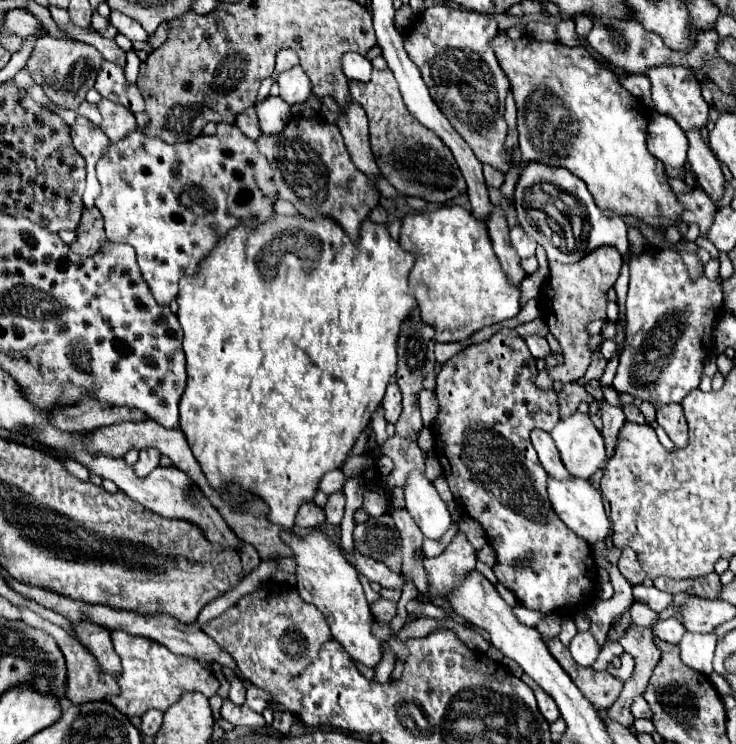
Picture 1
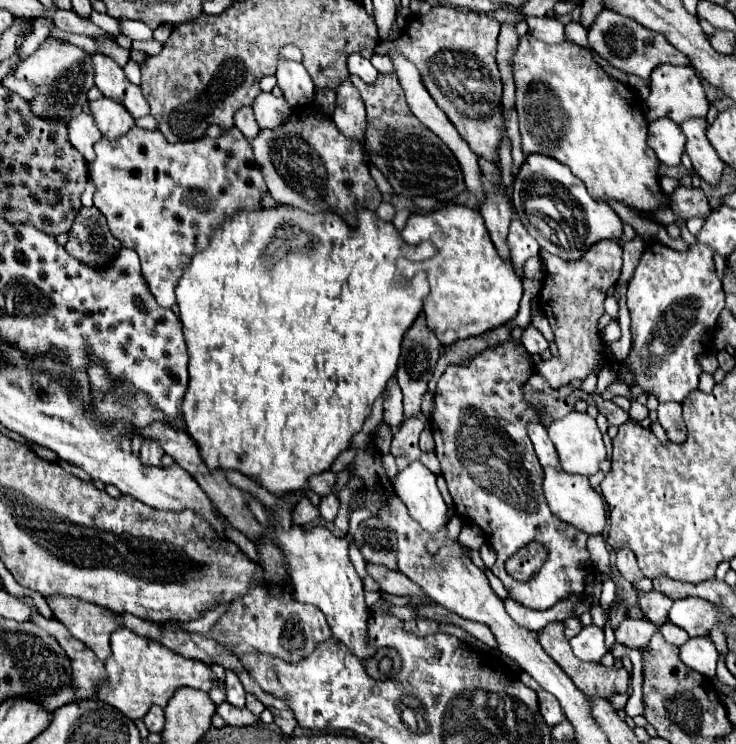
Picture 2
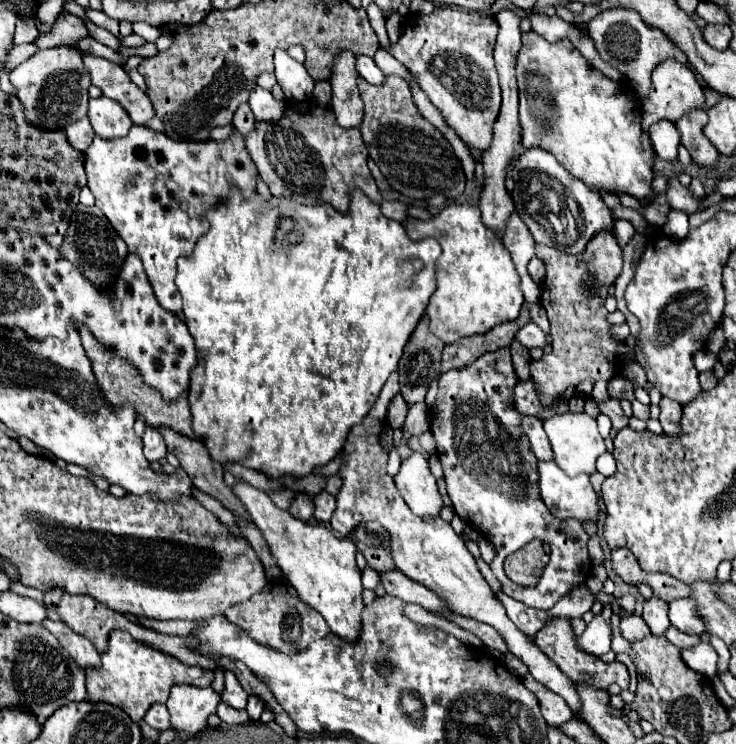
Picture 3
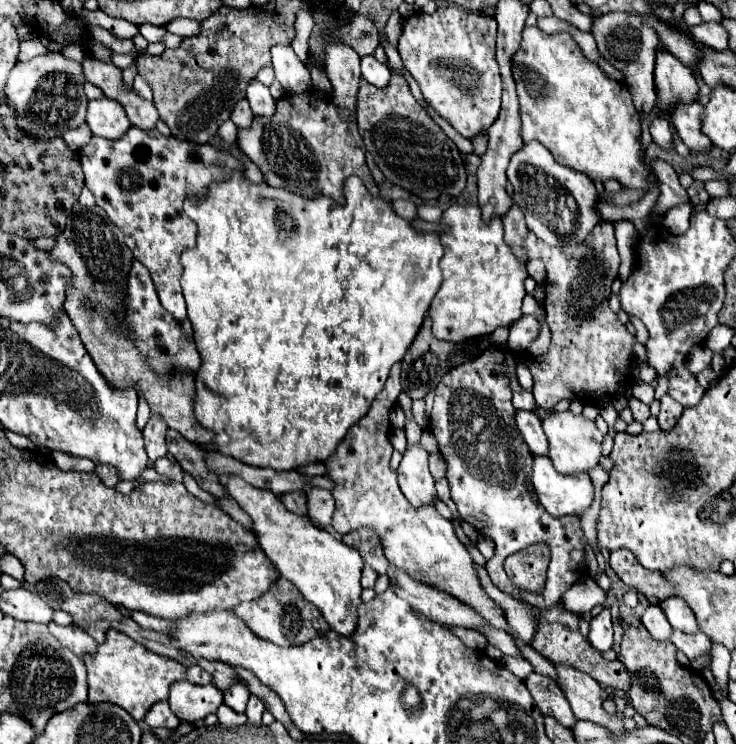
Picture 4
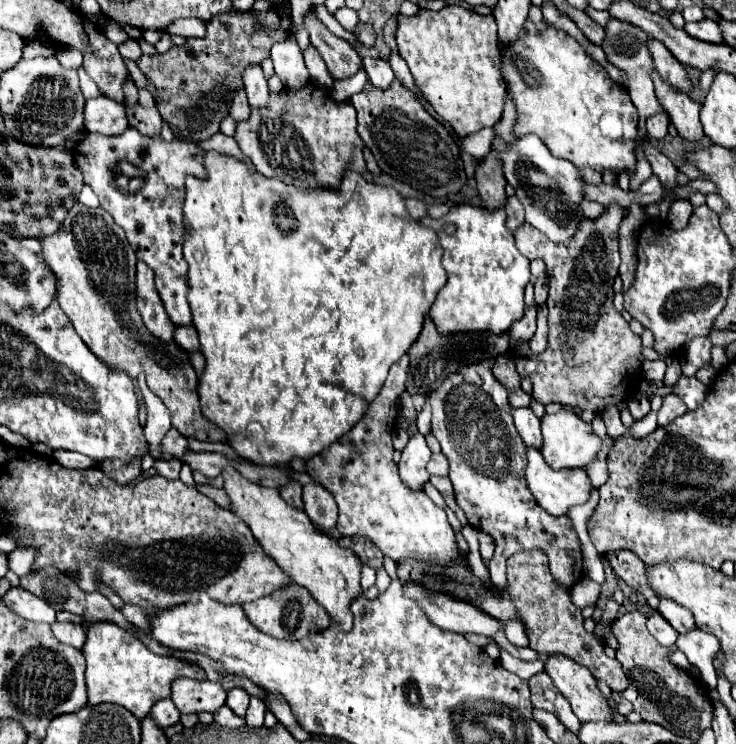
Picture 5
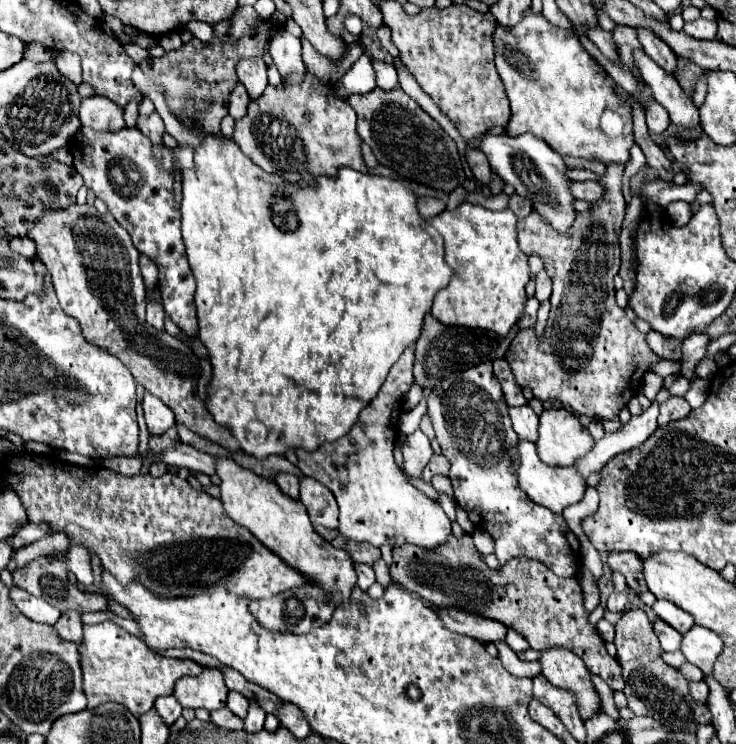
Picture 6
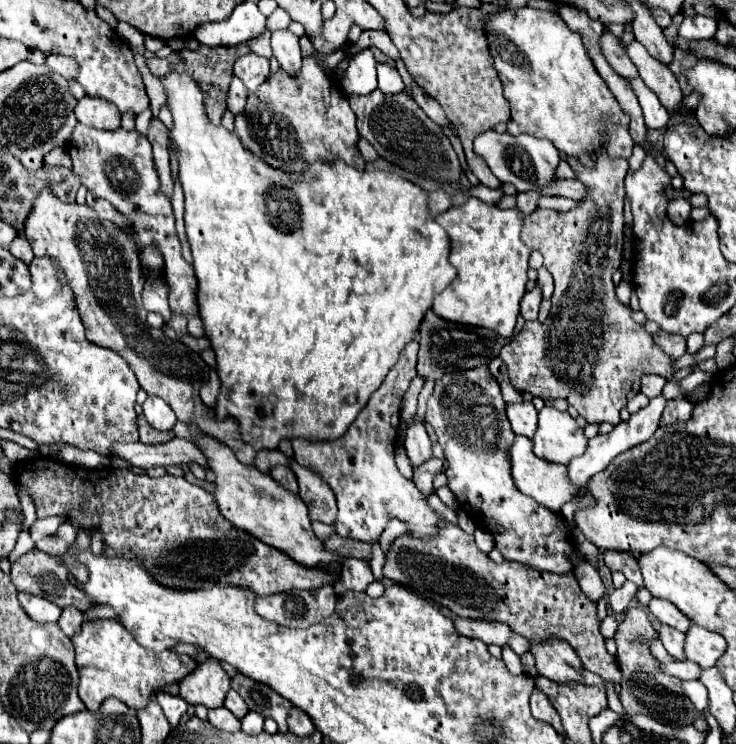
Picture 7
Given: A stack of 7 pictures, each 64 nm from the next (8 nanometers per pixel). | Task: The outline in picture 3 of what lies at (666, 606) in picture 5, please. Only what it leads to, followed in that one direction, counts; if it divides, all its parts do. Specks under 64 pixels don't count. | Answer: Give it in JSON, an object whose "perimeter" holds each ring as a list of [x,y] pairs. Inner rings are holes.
{"perimeter":[[[692,598],[672,600],[672,602],[670,602],[668,616],[670,616],[670,622],[672,622],[678,630],[682,630],[682,632],[688,632],[688,634],[694,634],[694,636],[706,634],[704,620],[700,618],[698,608],[696,608],[696,600],[692,600]]]}

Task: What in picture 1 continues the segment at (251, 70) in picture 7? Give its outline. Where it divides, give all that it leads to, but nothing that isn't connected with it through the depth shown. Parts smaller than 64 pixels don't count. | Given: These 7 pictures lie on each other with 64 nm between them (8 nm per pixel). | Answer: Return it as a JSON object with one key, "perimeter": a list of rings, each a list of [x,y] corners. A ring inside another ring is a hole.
{"perimeter":[[[266,98],[262,104],[256,106],[258,110],[258,118],[260,118],[260,128],[262,128],[262,134],[266,136],[278,136],[284,132],[292,112],[290,112],[290,106],[284,104],[284,100],[280,98]]]}

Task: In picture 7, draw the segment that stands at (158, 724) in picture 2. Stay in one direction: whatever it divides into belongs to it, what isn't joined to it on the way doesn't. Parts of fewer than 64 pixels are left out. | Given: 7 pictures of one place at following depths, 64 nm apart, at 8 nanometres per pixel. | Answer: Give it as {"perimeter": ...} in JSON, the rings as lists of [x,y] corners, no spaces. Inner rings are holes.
{"perimeter":[[[166,692],[156,694],[156,702],[160,704],[170,726],[178,726],[180,718],[186,714],[188,704],[184,704],[184,700],[180,700],[180,696],[172,696],[172,694],[166,694]]]}

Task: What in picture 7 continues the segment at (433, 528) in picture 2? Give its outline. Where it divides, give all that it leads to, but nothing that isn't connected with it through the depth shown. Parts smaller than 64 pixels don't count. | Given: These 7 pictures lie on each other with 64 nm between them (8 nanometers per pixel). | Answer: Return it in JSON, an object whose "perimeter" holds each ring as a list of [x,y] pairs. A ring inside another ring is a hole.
{"perimeter":[[[412,424],[408,428],[404,448],[406,448],[406,456],[412,464],[412,468],[416,468],[432,458],[432,442],[424,430],[424,424]]]}

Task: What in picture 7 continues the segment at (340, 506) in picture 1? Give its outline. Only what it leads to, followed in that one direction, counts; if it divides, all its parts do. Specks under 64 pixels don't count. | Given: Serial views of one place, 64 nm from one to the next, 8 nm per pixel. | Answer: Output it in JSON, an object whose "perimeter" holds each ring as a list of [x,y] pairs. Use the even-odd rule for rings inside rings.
{"perimeter":[[[290,460],[290,466],[294,470],[298,484],[300,484],[300,498],[308,506],[310,520],[318,520],[324,524],[336,522],[336,498],[332,496],[332,490],[320,480],[320,476],[312,476],[308,468],[300,468],[294,460]]]}

